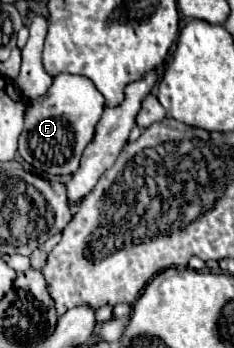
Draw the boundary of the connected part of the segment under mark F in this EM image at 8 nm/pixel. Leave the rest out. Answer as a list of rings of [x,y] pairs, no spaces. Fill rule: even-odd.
[[[57,73],[49,91],[27,103],[25,123],[19,137],[19,155],[45,175],[73,175],[81,161],[81,153],[89,141],[93,141],[103,107],[105,97],[101,97],[93,81],[81,75]]]

